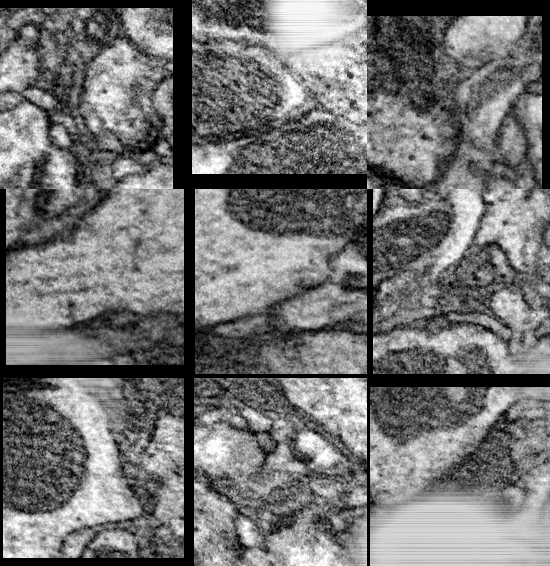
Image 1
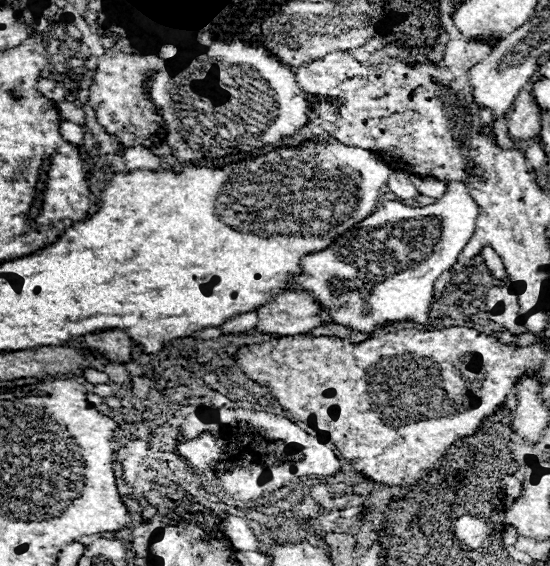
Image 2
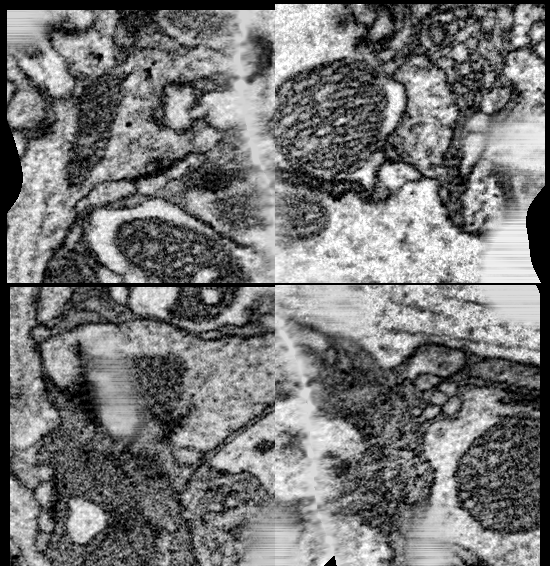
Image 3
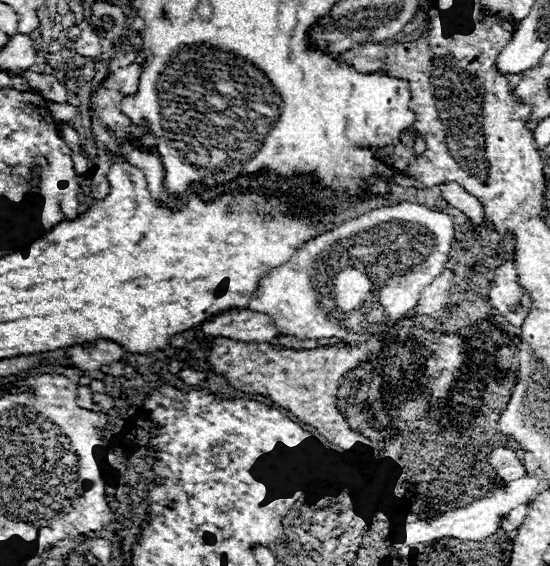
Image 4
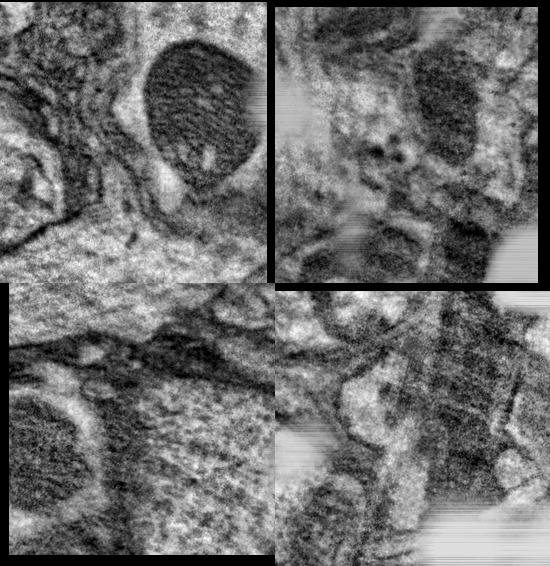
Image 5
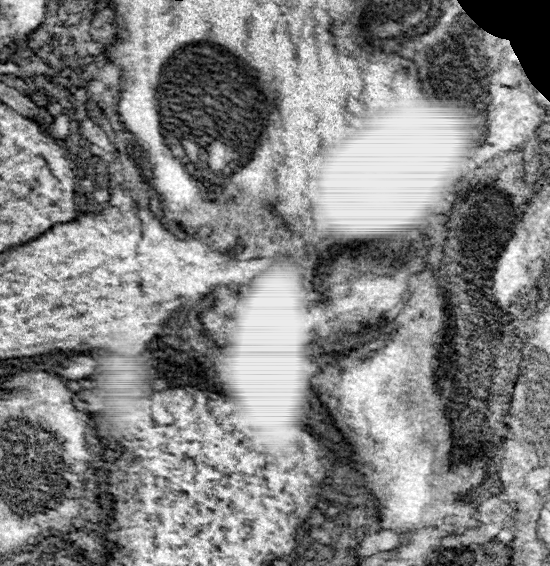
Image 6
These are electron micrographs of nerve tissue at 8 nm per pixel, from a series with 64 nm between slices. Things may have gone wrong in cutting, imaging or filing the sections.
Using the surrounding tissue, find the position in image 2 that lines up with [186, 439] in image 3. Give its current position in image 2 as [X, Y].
[371, 444]

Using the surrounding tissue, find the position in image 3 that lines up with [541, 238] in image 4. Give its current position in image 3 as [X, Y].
[13, 239]

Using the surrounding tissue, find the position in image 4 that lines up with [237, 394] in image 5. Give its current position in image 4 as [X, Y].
[229, 405]

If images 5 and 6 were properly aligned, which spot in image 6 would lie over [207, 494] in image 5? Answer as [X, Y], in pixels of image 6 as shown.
[199, 505]

